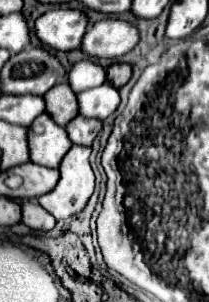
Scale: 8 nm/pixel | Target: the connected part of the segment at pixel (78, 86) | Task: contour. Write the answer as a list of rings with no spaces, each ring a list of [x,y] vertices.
[[[79,60],[69,70],[67,78],[69,78],[69,86],[73,86],[73,90],[79,94],[83,90],[105,84],[107,82],[107,70],[93,60]]]

